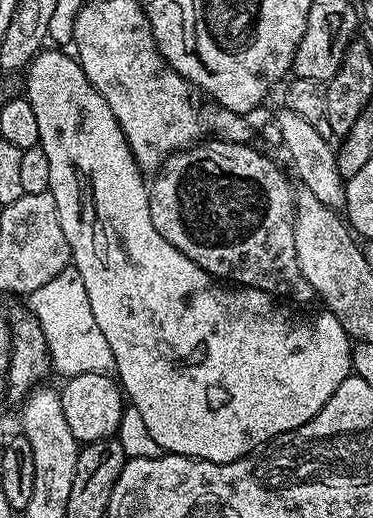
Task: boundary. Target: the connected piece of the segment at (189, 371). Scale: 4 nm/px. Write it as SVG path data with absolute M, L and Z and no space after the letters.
M58 47L43 48L41 53L34 56L28 68L25 70L26 76L26 90L24 96L27 101L32 103L32 111L36 114L36 121L40 126L40 139L38 145L44 151L44 155L48 155L48 179L50 180L49 192L56 199L56 211L60 215L60 228L64 230L64 239L68 239L68 247L70 248L70 256L72 258L73 268L80 271L80 279L84 279L84 288L88 290L88 303L92 303L92 315L96 315L96 323L100 326L100 331L104 331L104 339L108 339L108 347L112 347L112 355L114 356L114 369L116 370L117 380L120 382L123 394L134 404L136 412L142 416L142 425L146 428L146 433L159 445L159 450L166 453L175 453L181 457L198 457L202 461L211 461L212 463L228 463L240 459L244 455L248 455L252 450L258 449L260 446L265 445L266 442L271 441L273 437L284 435L288 431L292 431L296 427L300 427L304 423L308 423L308 419L312 419L320 411L320 407L324 407L324 403L328 403L328 399L332 399L332 395L336 391L336 387L340 387L340 383L344 383L344 379L352 376L354 364L352 363L352 355L354 350L352 348L352 339L344 331L344 327L340 323L340 319L336 319L336 315L332 315L328 311L321 311L322 313L314 313L311 317L305 317L302 313L297 313L294 308L289 304L283 303L281 300L272 299L269 293L260 291L259 289L248 289L245 287L227 287L221 280L212 279L210 274L205 273L196 263L192 263L192 259L188 259L188 255L184 255L176 247L172 247L172 243L168 243L164 239L164 235L160 235L160 231L156 231L156 227L152 223L152 211L150 210L150 190L148 188L148 181L145 181L142 169L134 159L133 151L126 142L125 131L121 129L120 123L117 121L115 115L112 113L112 108L108 107L108 103L100 96L97 90L94 89L89 79L85 77L85 73L79 65L78 61L73 56L70 57Z

